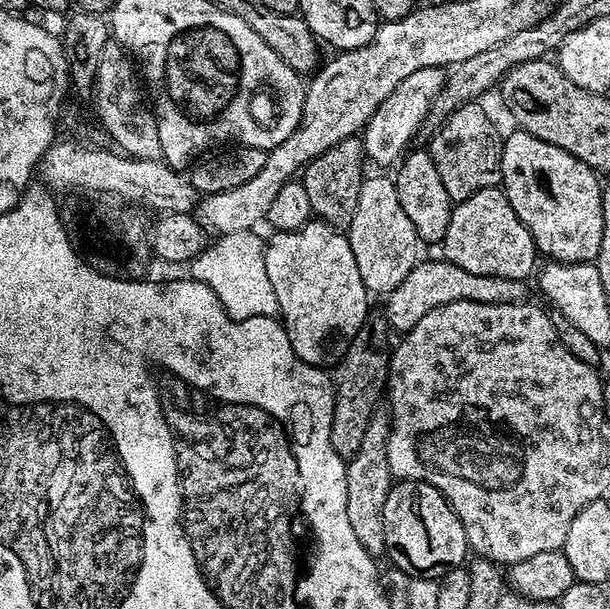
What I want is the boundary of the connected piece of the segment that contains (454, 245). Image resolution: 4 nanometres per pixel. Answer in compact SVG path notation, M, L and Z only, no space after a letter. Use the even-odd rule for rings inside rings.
M500 187L478 191L474 195L470 195L470 199L459 202L453 208L450 215L450 227L446 227L442 248L444 248L443 256L447 260L453 261L458 267L462 267L462 271L470 271L474 275L492 275L502 279L524 281L531 275L532 268L534 268L533 273L537 268L538 250L534 239L528 228L522 223L522 219L518 219L514 207L510 207L508 196Z

